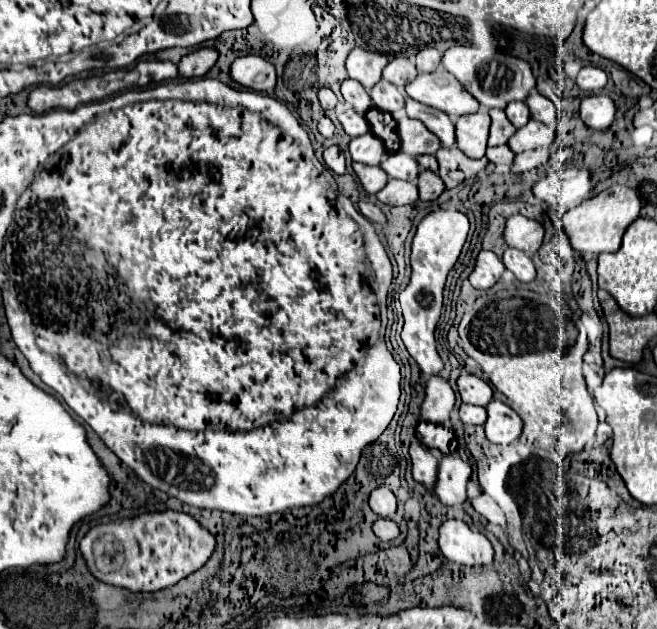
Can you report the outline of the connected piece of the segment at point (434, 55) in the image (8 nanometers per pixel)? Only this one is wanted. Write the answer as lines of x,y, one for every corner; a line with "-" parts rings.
422,48
416,54
416,68
418,74
430,74
438,72
441,68
442,54
436,48

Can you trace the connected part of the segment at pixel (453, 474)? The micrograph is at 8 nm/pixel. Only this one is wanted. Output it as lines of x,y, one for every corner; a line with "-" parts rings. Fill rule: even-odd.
456,452
444,454
438,464
438,478
434,494
446,506
458,506
466,500
466,484
472,476
472,468

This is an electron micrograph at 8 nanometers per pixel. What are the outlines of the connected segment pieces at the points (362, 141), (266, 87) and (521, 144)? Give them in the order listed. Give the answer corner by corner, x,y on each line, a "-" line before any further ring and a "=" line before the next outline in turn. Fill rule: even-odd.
372,132
358,136
358,138
352,138
352,142
350,142
350,156
354,162
378,166
384,154
386,154
386,148
384,148
382,140
372,136
=
260,56
236,58
230,66
230,76
244,88
252,88
256,92
272,94
276,88
276,70
=
530,120
526,126
516,130
516,134
508,140
508,146
512,148
514,154
520,154
520,152
526,152
526,150
550,146
554,142
554,138
556,138
556,134
550,126
540,124
536,120

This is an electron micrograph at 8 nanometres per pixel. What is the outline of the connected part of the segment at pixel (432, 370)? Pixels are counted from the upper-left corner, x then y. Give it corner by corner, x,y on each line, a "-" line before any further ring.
438,210
424,216
416,228
414,240
412,240
412,254
410,254
410,266
412,276
408,286
400,292
400,304
404,314
404,328
402,328
402,340
410,356
418,362
424,374
432,376
442,370
442,360
436,352
436,340
434,340
434,328
442,312
442,292
446,284
446,276
456,264
460,250
468,236
468,218
466,214
458,210

